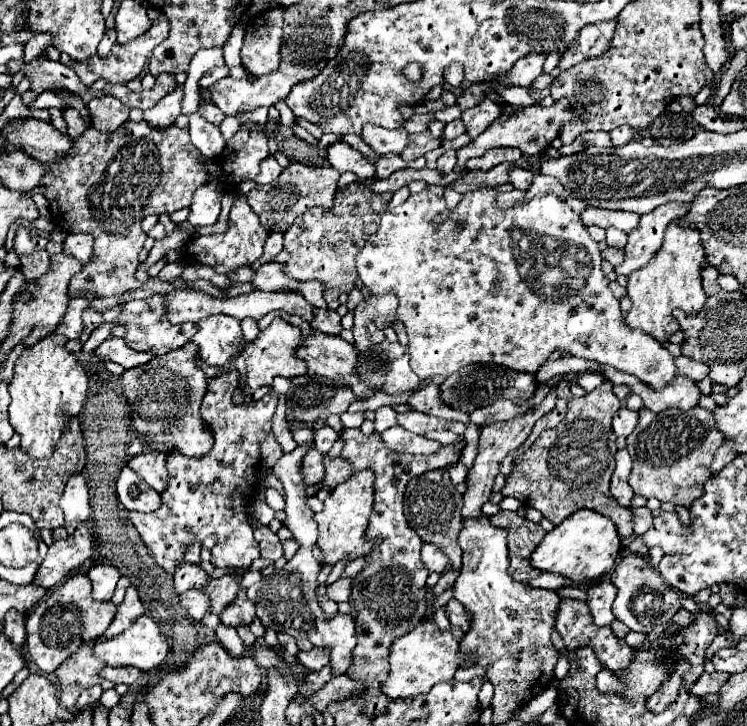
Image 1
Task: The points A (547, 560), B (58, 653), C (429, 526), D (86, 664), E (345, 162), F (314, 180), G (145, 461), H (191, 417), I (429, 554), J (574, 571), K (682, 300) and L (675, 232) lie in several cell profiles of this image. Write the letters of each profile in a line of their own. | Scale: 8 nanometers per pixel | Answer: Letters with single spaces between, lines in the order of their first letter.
A J
B
C
D
E
F
G
H
I
K L

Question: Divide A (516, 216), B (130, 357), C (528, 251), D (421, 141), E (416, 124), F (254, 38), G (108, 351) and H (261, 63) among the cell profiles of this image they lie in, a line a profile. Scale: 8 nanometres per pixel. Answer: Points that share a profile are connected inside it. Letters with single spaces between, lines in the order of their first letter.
A C
B G
D
E
F H

